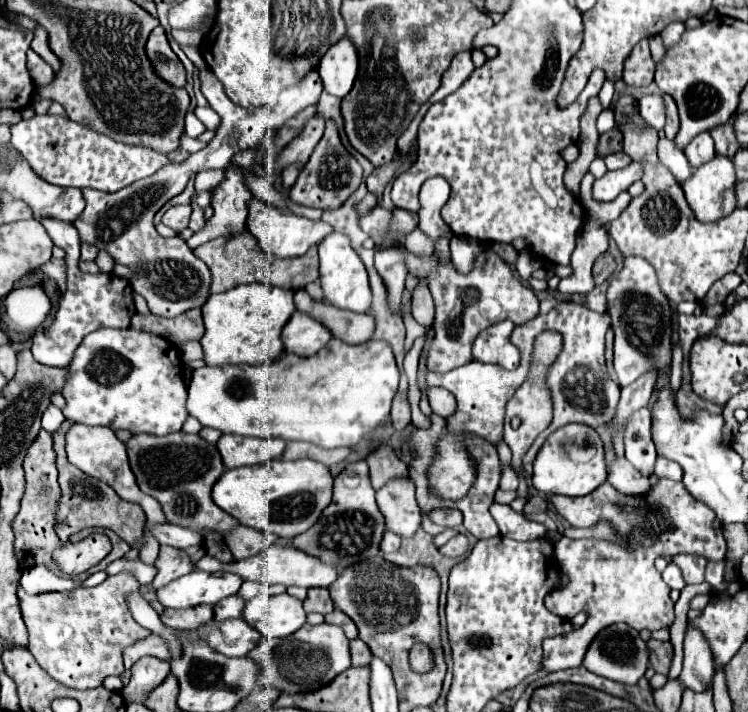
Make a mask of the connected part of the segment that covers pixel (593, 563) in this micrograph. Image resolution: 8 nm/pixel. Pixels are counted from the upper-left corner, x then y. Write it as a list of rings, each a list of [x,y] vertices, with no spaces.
[[[659,478],[657,484],[651,486],[651,490],[643,496],[629,496],[623,494],[619,490],[615,490],[611,484],[603,482],[595,492],[591,492],[591,496],[579,496],[579,498],[567,498],[567,496],[551,496],[553,506],[557,508],[557,512],[575,528],[593,528],[599,522],[609,522],[611,528],[627,528],[627,534],[623,532],[623,536],[627,536],[627,546],[621,546],[617,542],[611,540],[599,540],[599,538],[585,538],[585,540],[557,540],[555,544],[555,554],[557,554],[557,562],[562,572],[569,576],[569,584],[561,590],[555,590],[551,596],[547,596],[545,606],[547,610],[551,610],[557,616],[563,618],[573,618],[579,612],[587,614],[587,622],[579,628],[573,630],[567,636],[555,636],[555,638],[545,638],[543,640],[543,660],[547,660],[547,672],[557,672],[557,670],[565,670],[565,668],[577,668],[587,652],[587,644],[595,638],[595,634],[601,628],[607,628],[615,622],[625,622],[635,630],[643,630],[643,628],[651,628],[651,630],[659,630],[665,626],[671,626],[675,620],[673,614],[673,604],[669,598],[671,588],[661,580],[661,574],[653,568],[653,560],[657,556],[675,556],[675,554],[703,554],[707,560],[723,560],[725,558],[725,538],[717,520],[717,528],[715,528],[715,512],[711,512],[711,508],[707,508],[705,504],[697,502],[685,488],[681,482],[675,480],[667,480],[667,478]]]

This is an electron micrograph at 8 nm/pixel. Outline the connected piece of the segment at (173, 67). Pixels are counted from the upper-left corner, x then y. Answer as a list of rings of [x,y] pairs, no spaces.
[[[157,26],[151,32],[145,52],[159,78],[163,78],[167,84],[171,84],[175,88],[185,88],[185,82],[187,82],[185,68],[183,68],[181,60],[177,58],[177,54],[171,50],[163,26]]]

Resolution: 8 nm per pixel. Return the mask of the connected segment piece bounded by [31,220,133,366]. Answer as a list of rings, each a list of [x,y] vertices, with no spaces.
[[[41,220],[45,224],[47,234],[51,236],[53,244],[63,248],[67,252],[65,262],[67,262],[67,292],[61,298],[59,310],[55,314],[53,324],[37,332],[33,336],[33,356],[39,364],[45,366],[69,366],[73,360],[75,350],[83,342],[83,338],[89,332],[95,332],[99,328],[107,326],[117,326],[117,328],[129,328],[133,310],[127,302],[127,298],[133,298],[133,288],[127,280],[115,276],[115,274],[83,274],[79,270],[79,256],[77,256],[77,246],[79,246],[79,234],[75,226],[63,224],[59,220]]]

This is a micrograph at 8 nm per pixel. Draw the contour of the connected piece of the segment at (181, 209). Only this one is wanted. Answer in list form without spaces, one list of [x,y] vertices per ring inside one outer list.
[[[173,206],[173,208],[169,208],[169,210],[163,214],[163,224],[169,226],[169,228],[173,228],[173,230],[179,234],[181,230],[187,228],[191,210],[193,210],[191,206]]]

